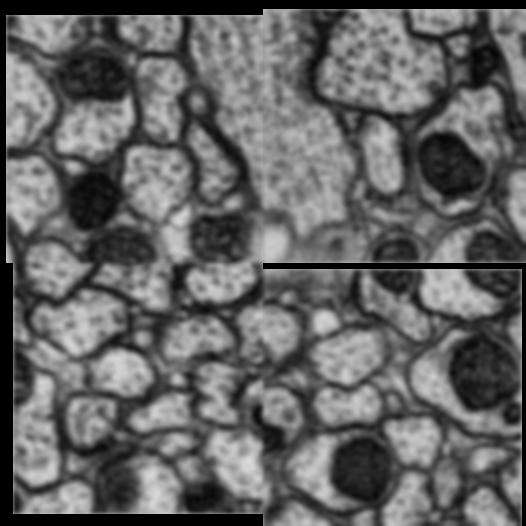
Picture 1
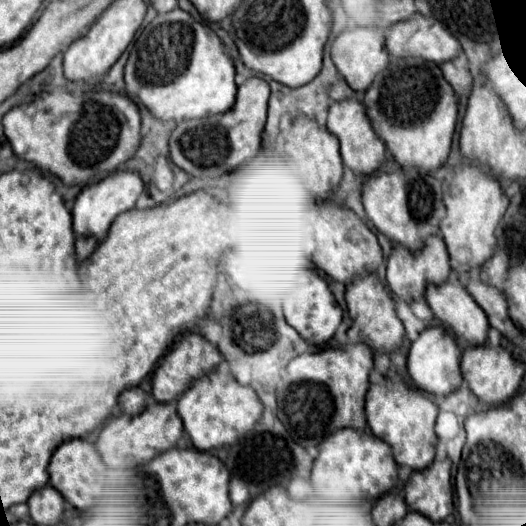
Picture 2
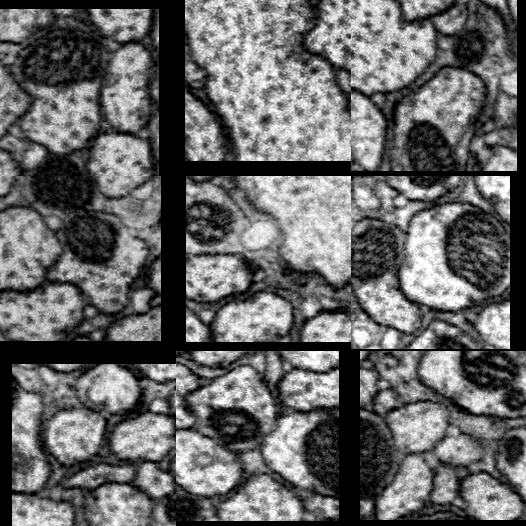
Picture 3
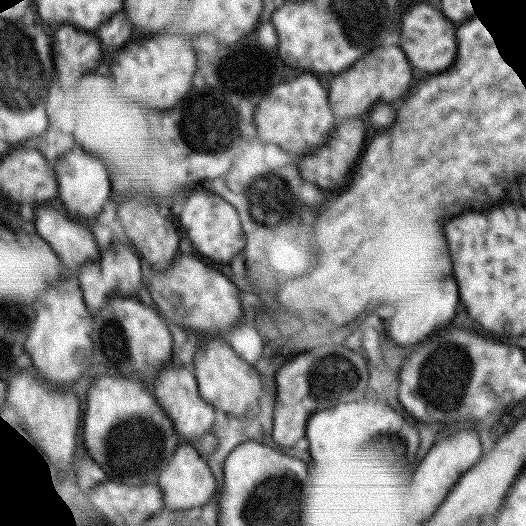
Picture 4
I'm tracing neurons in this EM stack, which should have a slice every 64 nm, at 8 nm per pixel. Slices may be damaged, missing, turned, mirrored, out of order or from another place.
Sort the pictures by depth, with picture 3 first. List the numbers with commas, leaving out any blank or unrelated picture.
3, 2, 4, 1

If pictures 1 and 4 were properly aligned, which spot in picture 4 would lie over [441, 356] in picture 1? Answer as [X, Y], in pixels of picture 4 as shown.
[273, 465]

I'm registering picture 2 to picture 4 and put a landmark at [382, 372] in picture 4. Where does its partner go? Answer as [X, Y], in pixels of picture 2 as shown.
[154, 143]

